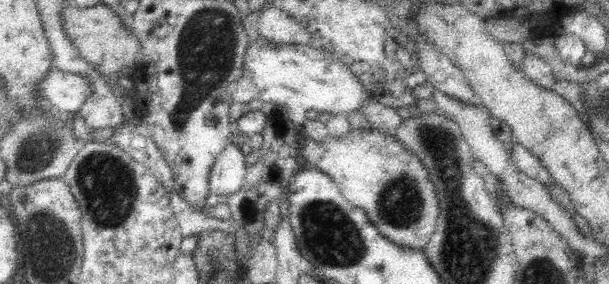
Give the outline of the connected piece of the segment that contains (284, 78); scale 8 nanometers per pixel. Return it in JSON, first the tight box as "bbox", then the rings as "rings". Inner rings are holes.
{"bbox":[244,38,373,128],"rings":[[[258,38],[249,45],[244,70],[257,87],[256,104],[275,103],[287,107],[290,121],[298,128],[309,116],[317,117],[321,113],[327,113],[329,118],[338,114],[349,116],[373,101],[357,75],[339,58],[309,44],[284,45]]]}

